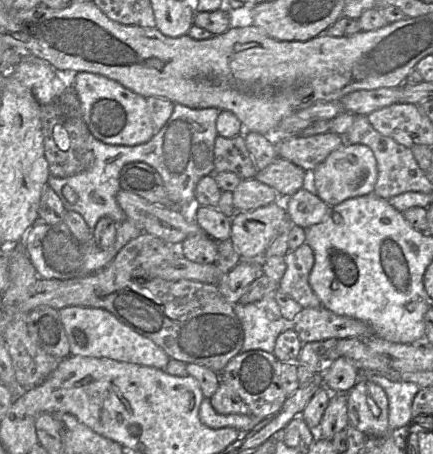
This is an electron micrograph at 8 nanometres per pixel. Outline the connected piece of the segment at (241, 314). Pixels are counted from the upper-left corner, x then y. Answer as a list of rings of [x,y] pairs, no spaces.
[[[273,295],[249,304],[237,303],[234,311],[244,330],[242,352],[263,350],[273,353],[277,337],[292,324],[282,316]]]

